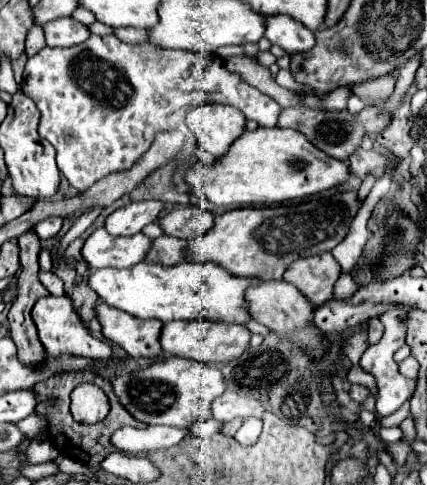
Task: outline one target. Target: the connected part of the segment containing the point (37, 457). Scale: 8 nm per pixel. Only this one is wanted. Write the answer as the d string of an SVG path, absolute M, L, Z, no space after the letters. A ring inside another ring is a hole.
M26 439L29 443L26 454L28 464L40 464L49 460L54 460L60 452L50 440L39 442L32 439Z

